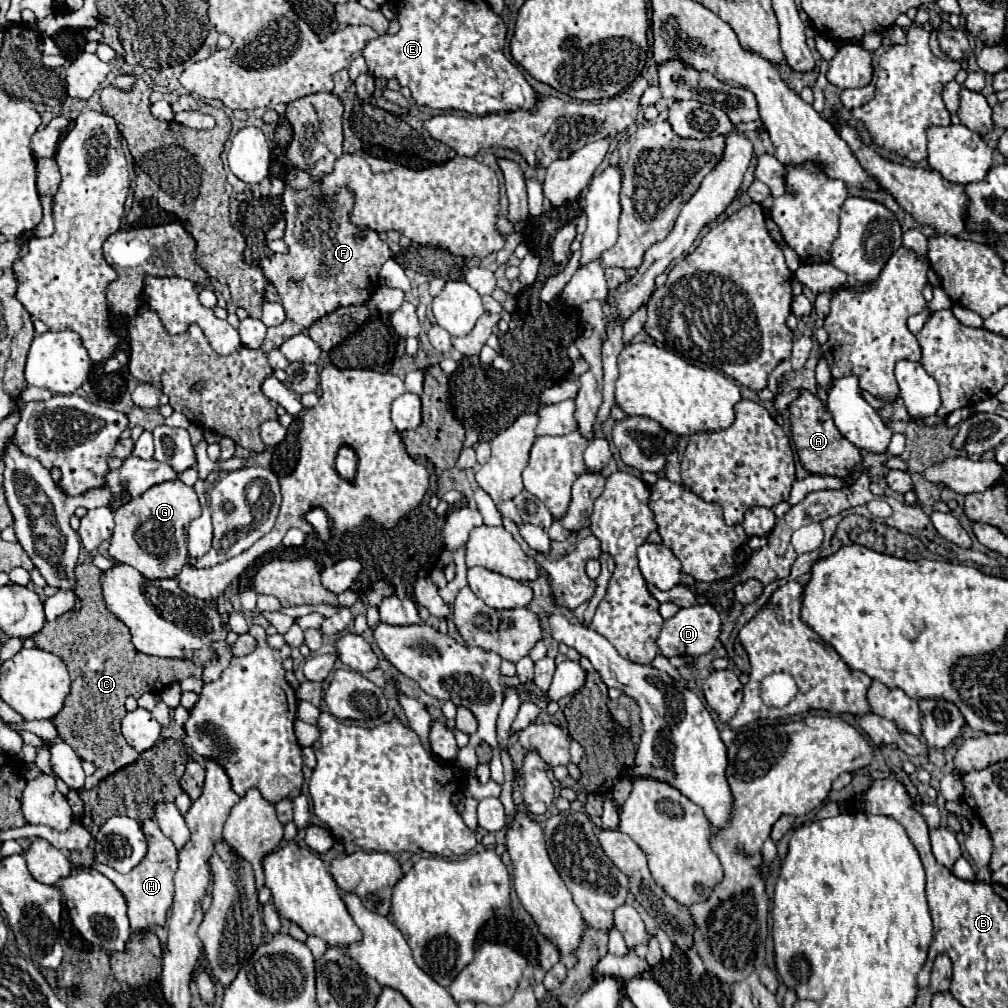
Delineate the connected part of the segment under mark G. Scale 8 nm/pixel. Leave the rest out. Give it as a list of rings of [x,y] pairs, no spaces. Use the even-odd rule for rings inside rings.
[[[165,481],[159,485],[153,485],[149,491],[145,491],[141,497],[133,499],[131,503],[119,507],[115,511],[115,531],[109,545],[109,555],[123,565],[131,565],[137,569],[143,577],[149,579],[173,579],[177,573],[187,565],[187,531],[189,523],[201,515],[201,503],[193,487],[187,487],[183,481]]]

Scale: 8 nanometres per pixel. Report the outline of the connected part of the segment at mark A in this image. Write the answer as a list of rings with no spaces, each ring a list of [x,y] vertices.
[[[801,389],[799,397],[789,405],[789,417],[791,417],[791,437],[795,441],[799,461],[809,473],[833,475],[833,477],[849,477],[853,467],[863,463],[861,449],[857,449],[853,443],[849,443],[839,433],[839,429],[835,427],[827,407],[813,393]]]

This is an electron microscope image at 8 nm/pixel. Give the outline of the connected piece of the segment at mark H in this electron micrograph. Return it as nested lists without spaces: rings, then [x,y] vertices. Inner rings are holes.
[[[153,819],[145,821],[143,831],[145,831],[147,845],[149,845],[147,857],[131,873],[121,875],[115,869],[107,867],[107,875],[105,875],[121,889],[121,893],[127,899],[127,905],[129,905],[127,915],[129,915],[133,933],[141,931],[141,929],[153,929],[153,927],[165,923],[167,909],[173,901],[173,875],[177,871],[177,849],[173,845],[173,841],[169,837],[165,837],[161,833],[161,829],[157,829],[157,821],[153,821]]]

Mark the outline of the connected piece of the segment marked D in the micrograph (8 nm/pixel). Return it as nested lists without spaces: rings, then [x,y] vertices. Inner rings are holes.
[[[693,605],[679,609],[671,619],[665,619],[657,645],[661,655],[703,655],[709,653],[721,633],[719,611],[711,605]]]

